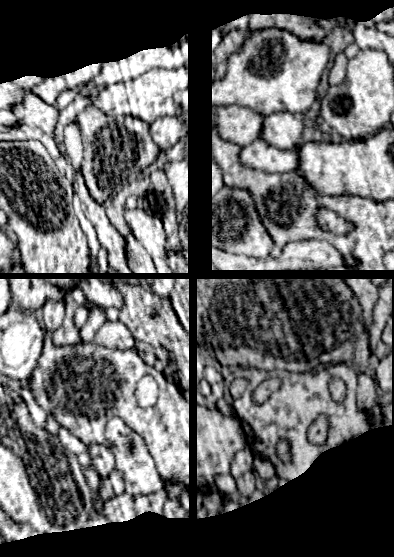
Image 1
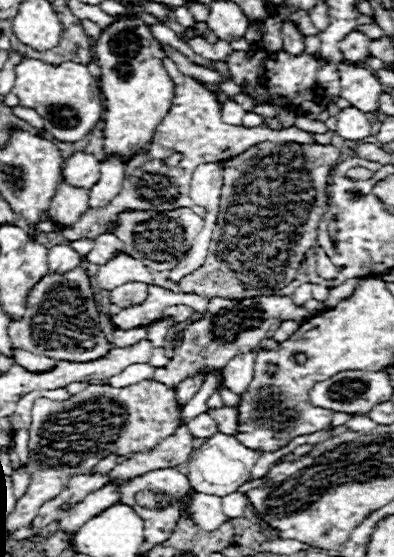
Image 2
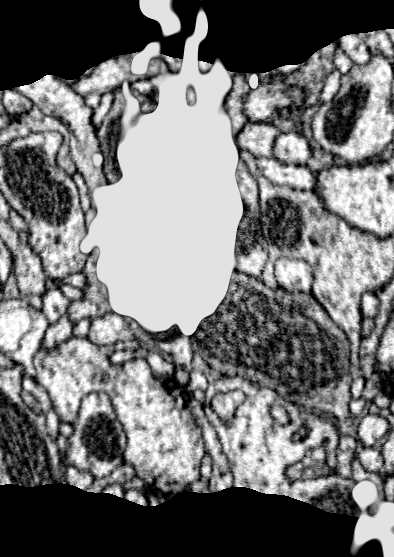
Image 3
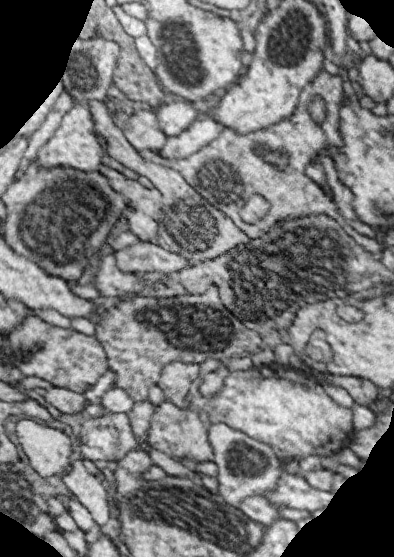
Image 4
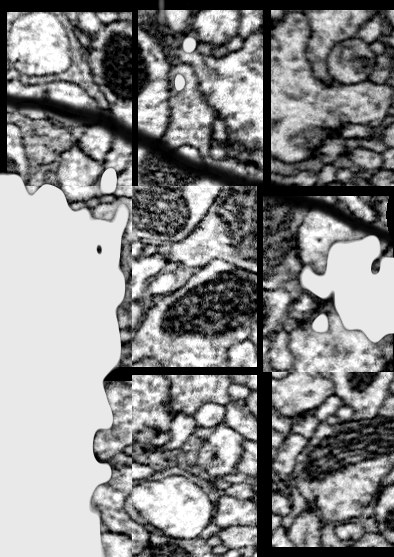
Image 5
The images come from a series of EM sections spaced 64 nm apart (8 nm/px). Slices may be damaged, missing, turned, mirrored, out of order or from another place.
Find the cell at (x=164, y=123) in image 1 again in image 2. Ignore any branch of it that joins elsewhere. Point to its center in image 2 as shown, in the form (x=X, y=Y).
(x=60, y=259)

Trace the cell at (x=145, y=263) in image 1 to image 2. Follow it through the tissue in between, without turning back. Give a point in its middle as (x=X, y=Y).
(x=181, y=314)

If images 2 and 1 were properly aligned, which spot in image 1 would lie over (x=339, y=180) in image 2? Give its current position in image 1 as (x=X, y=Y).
(x=330, y=377)

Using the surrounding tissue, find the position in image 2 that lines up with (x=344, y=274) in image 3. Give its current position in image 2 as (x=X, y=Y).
(x=202, y=136)

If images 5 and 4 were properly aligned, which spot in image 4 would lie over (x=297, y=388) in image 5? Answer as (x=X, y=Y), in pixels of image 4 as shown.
(x=186, y=431)

